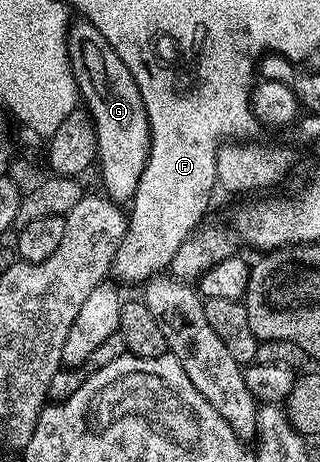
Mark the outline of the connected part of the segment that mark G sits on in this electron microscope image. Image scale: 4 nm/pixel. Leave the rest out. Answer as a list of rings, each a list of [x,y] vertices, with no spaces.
[[[74,22],[67,32],[67,46],[80,98],[93,116],[99,168],[108,189],[106,192],[115,201],[132,200],[149,160],[149,122],[139,85],[135,77],[131,77],[127,65],[123,65],[119,53],[111,49],[107,37],[103,37],[93,23]]]

